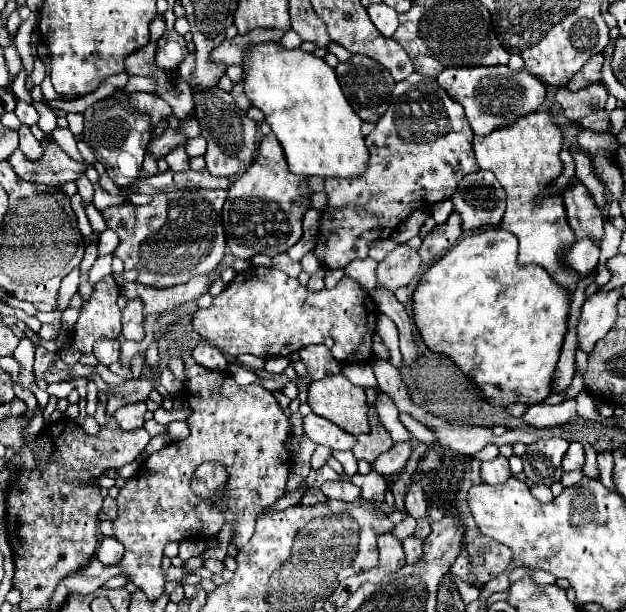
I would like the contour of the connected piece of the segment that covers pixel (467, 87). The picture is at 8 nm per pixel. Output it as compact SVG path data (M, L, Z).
M506 65L458 69L450 67L444 69L436 77L436 81L448 93L448 97L452 97L464 107L466 119L476 135L488 135L492 129L498 129L500 125L508 125L516 117L540 109L546 97L546 87L538 77L534 77L528 71L512 71Z

